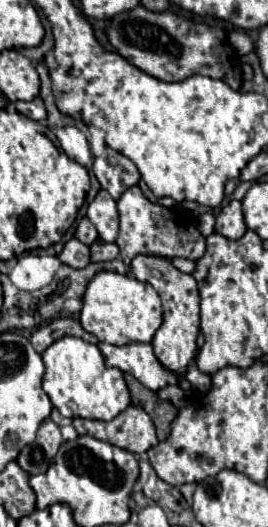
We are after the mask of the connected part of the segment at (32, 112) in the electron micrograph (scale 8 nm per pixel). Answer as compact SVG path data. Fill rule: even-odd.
M40 97L32 99L32 101L16 101L16 109L26 115L26 117L32 117L34 121L44 121L46 119L46 109L44 109L44 103Z

